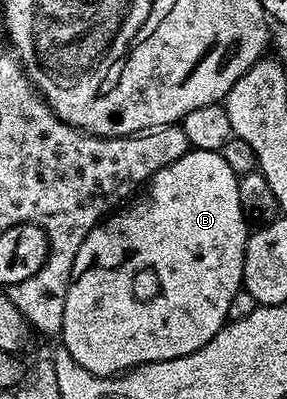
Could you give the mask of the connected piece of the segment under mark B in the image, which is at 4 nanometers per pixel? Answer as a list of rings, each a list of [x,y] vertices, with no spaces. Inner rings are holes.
[[[189,149],[186,156],[174,160],[174,164],[162,168],[155,176],[148,179],[142,193],[131,203],[133,206],[129,210],[120,208],[109,214],[90,232],[90,236],[86,236],[86,240],[82,240],[82,248],[78,248],[78,256],[74,256],[72,279],[66,292],[66,312],[62,331],[62,344],[70,352],[70,356],[74,356],[78,364],[82,364],[82,368],[95,374],[115,376],[125,370],[131,370],[134,366],[141,366],[143,362],[174,360],[178,356],[186,356],[202,348],[202,344],[209,342],[226,325],[230,300],[242,289],[244,249],[250,233],[250,226],[247,226],[249,223],[246,221],[238,196],[239,183],[240,179],[234,168],[226,164],[221,151]]]

